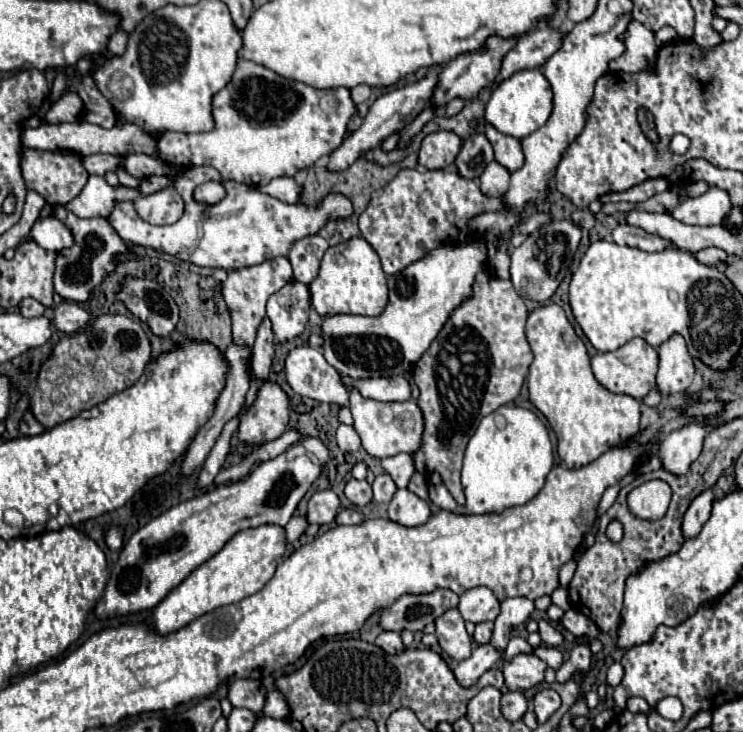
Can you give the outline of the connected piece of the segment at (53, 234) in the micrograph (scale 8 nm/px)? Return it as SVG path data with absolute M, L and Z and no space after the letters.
M54 214L46 216L46 220L36 222L30 230L30 238L36 240L42 248L54 250L54 252L74 246L74 234Z

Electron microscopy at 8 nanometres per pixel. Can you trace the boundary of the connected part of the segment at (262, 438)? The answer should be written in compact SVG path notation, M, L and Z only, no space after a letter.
M264 382L256 404L240 418L240 440L246 444L264 444L284 434L288 426L288 396L274 382Z

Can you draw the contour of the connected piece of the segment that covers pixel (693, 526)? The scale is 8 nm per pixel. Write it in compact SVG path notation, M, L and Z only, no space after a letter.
M708 488L706 492L702 492L700 496L696 496L692 500L690 508L684 514L684 522L682 522L682 534L684 534L684 538L694 538L702 530L702 526L710 518L714 500L716 500L716 496L714 496L712 488Z

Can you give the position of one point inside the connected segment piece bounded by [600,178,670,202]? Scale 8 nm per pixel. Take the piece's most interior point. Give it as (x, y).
(641, 193)

